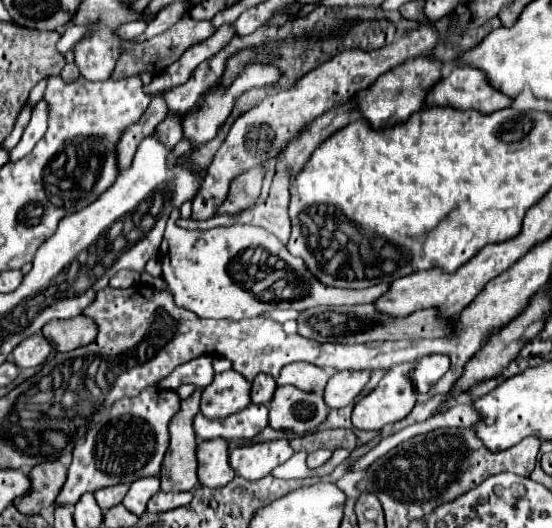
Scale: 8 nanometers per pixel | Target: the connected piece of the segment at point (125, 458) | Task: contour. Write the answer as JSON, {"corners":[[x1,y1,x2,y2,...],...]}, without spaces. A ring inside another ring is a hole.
{"corners":[[143,390,135,398,121,398,121,402,115,402,101,422,89,428,87,436,75,446,67,482,55,504,73,506,85,492,95,492,113,484,133,484,145,476,159,476,163,456,169,448,167,426,179,406,181,400,177,392,171,390]]}

